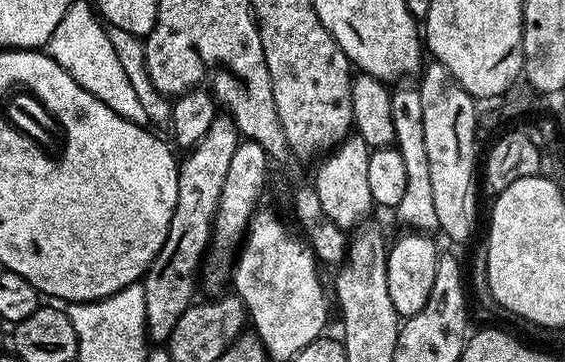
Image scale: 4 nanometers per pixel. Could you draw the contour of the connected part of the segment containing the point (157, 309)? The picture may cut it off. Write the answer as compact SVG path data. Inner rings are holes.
M216 116L200 144L196 144L178 164L176 208L172 212L172 224L160 252L152 260L141 279L146 309L146 333L151 343L165 344L176 328L176 320L195 301L194 278L199 277L200 267L209 251L214 231L214 216L220 202L220 188L224 188L224 176L236 152L240 135L236 124L228 116Z

